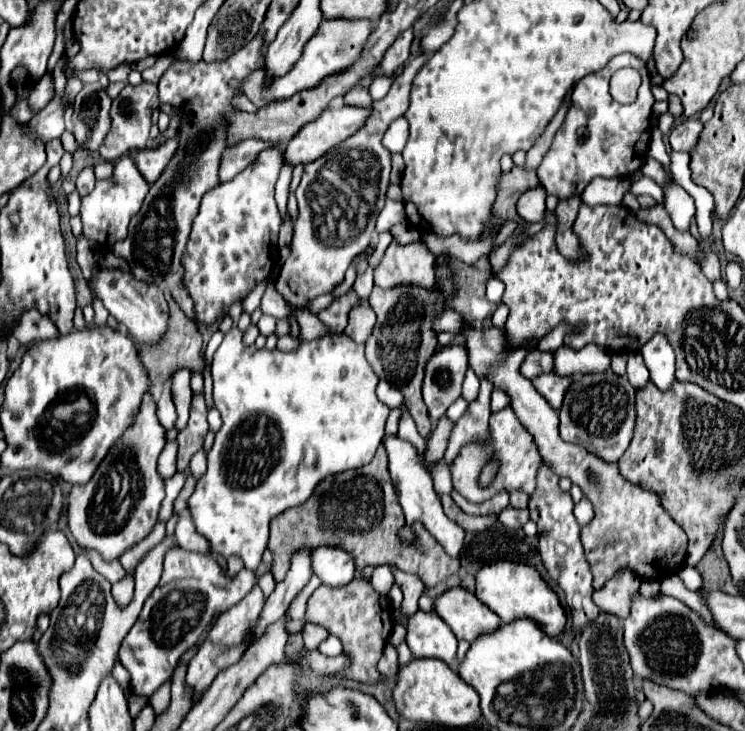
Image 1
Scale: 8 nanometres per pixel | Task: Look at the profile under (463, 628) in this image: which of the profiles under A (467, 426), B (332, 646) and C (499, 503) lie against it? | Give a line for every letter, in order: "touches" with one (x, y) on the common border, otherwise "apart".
A: apart
B: apart
C: apart

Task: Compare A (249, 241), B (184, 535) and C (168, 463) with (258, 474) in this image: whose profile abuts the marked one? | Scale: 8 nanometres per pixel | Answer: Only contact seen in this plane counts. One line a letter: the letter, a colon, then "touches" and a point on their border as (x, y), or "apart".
A: touches (234, 302)
B: touches (195, 530)
C: apart

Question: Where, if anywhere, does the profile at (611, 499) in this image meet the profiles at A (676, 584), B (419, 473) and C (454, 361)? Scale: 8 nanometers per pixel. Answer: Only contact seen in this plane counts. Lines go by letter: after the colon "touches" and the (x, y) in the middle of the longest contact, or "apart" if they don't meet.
A: touches (666, 575)
B: apart
C: touches (468, 352)

